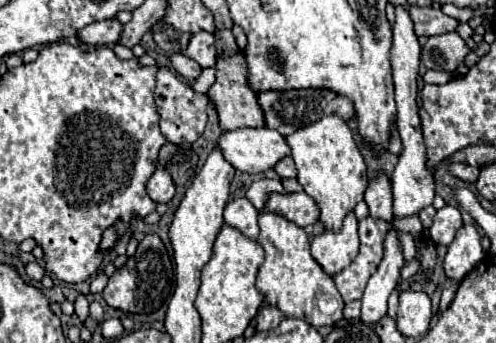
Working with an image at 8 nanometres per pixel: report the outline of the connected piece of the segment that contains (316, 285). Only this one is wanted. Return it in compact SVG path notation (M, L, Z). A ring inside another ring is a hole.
M259 213L259 239L257 243L265 249L265 261L259 267L257 275L257 287L265 295L269 303L275 303L285 317L295 317L295 319L305 319L313 327L325 327L333 325L343 319L343 299L333 283L333 277L323 271L323 267L313 259L309 251L309 237L305 229L295 225L293 221L285 219L279 213ZM331 295L337 299L337 309L331 315L325 315L319 309L319 299Z

